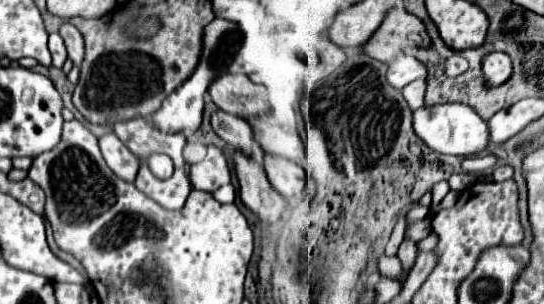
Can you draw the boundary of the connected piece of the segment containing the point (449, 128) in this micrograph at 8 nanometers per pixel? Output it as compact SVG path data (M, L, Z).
M442 103L420 107L412 113L412 129L430 149L446 155L472 155L486 149L488 145L486 121L464 103Z

